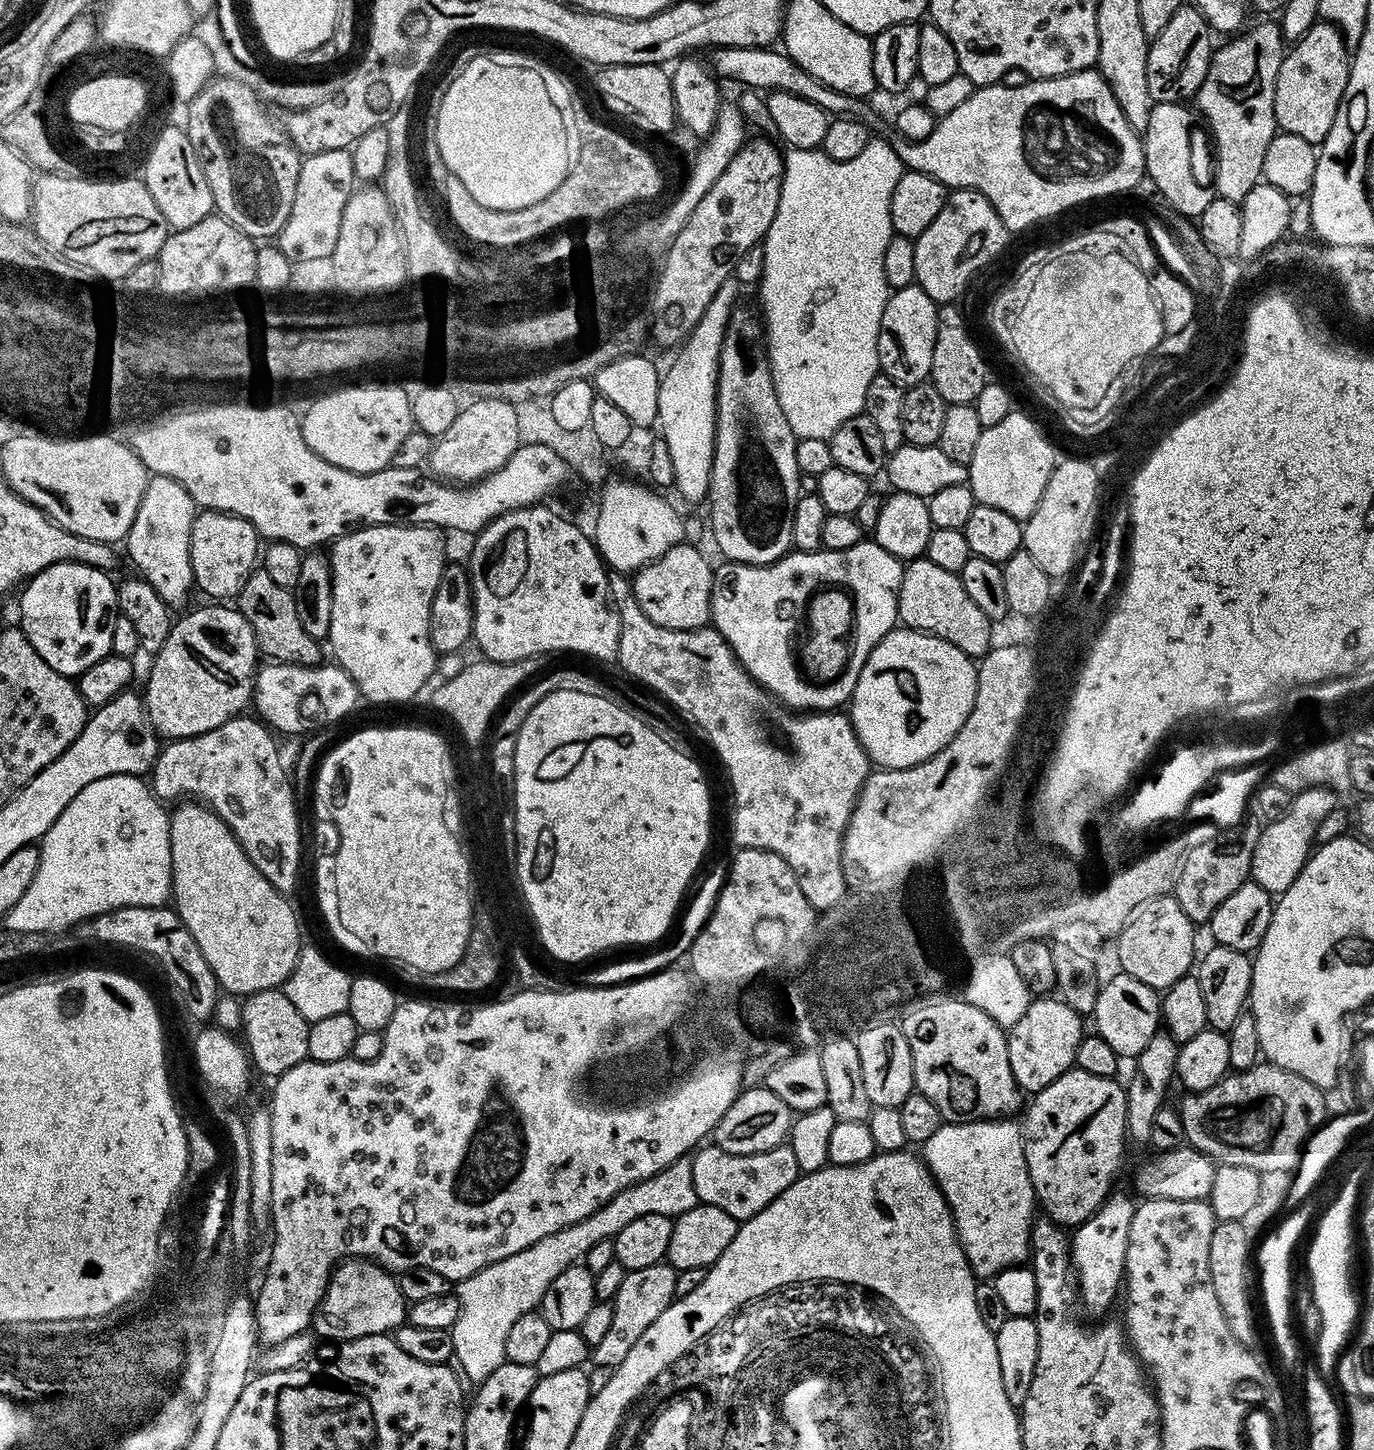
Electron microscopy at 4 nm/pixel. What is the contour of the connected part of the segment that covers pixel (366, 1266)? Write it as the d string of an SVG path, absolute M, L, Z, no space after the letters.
M349 1258L336 1265L320 1308L312 1317L312 1328L317 1337L347 1342L363 1336L395 1333L405 1320L406 1301L397 1277L367 1258Z

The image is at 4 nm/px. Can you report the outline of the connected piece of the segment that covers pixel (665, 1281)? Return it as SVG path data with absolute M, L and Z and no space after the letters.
M661 1262L654 1266L646 1266L642 1270L633 1272L625 1271L622 1278L622 1286L618 1286L618 1294L612 1299L611 1306L614 1310L614 1318L608 1331L602 1338L602 1342L591 1345L590 1360L595 1366L606 1366L615 1369L634 1350L638 1338L658 1322L662 1310L666 1310L677 1299L674 1290L677 1271L667 1262Z

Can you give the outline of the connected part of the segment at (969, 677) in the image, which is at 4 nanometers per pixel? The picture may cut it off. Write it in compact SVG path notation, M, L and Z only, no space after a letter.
M903 626L886 633L882 642L874 646L870 658L866 658L850 701L850 719L869 761L881 769L909 768L926 762L945 748L954 734L962 730L962 722L966 722L976 701L976 669L973 657L962 654L958 646L950 646L942 638Z

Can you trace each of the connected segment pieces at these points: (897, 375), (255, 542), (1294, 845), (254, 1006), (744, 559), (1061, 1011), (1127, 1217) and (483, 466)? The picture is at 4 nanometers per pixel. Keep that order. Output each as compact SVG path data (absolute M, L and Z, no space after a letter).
M913 282L895 289L882 310L878 330L880 372L907 390L931 377L934 362L934 338L938 338L938 305L926 290Z
M197 511L190 530L190 562L192 579L213 601L228 602L239 597L246 578L257 567L262 540L256 527L228 512Z
M1328 787L1302 790L1294 796L1291 806L1284 815L1265 823L1260 830L1258 846L1254 846L1251 883L1262 886L1262 890L1273 894L1282 893L1290 886L1294 886L1294 878L1302 874L1304 864L1314 851L1315 831L1318 830L1322 818L1337 808L1336 799L1337 793Z
M271 988L256 992L247 997L242 1005L242 1040L247 1047L252 1067L259 1075L261 1072L264 1076L275 1078L308 1059L306 1038L309 1022L290 1002L284 990Z
M743 306L733 308L716 371L716 445L706 500L712 503L712 536L723 559L734 564L773 564L793 551L794 510L802 495L802 477L796 457L798 437L790 430L782 406L778 406L765 340L766 328L761 317Z
M1036 998L1028 1005L1026 1014L1018 1018L1013 1028L1007 1029L1010 1070L1021 1093L1041 1092L1054 1078L1066 1074L1073 1067L1078 1054L1078 1046L1086 1035L1081 1013L1066 1006L1058 998Z
M1109 1191L1108 1197L1104 1199L1100 1207L1090 1219L1075 1225L1070 1236L1070 1268L1074 1273L1074 1283L1078 1289L1078 1304L1096 1318L1104 1318L1112 1308L1116 1295L1121 1295L1122 1285L1125 1283L1124 1267L1126 1266L1126 1246L1130 1246L1130 1222L1134 1222L1137 1201L1132 1200L1133 1193Z
M486 398L484 401L475 403L474 406L460 410L454 418L454 422L450 425L450 430L443 432L433 443L432 452L428 456L427 467L433 477L445 482L451 482L457 486L467 486L475 484L477 480L486 478L498 471L502 466L506 466L506 462L521 446L516 405L500 401L498 398Z

